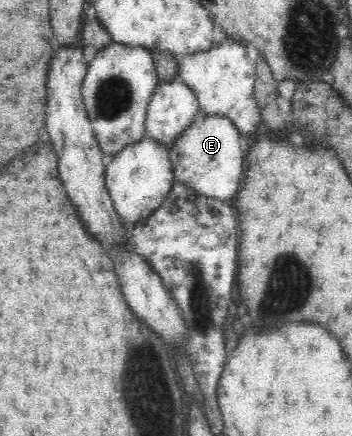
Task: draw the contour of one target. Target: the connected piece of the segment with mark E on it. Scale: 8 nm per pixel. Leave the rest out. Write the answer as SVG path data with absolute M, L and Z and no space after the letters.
M198 111L194 121L179 134L169 151L173 177L200 196L232 202L241 187L246 167L246 156L240 149L240 135L238 128L229 118L217 114L204 115Z

